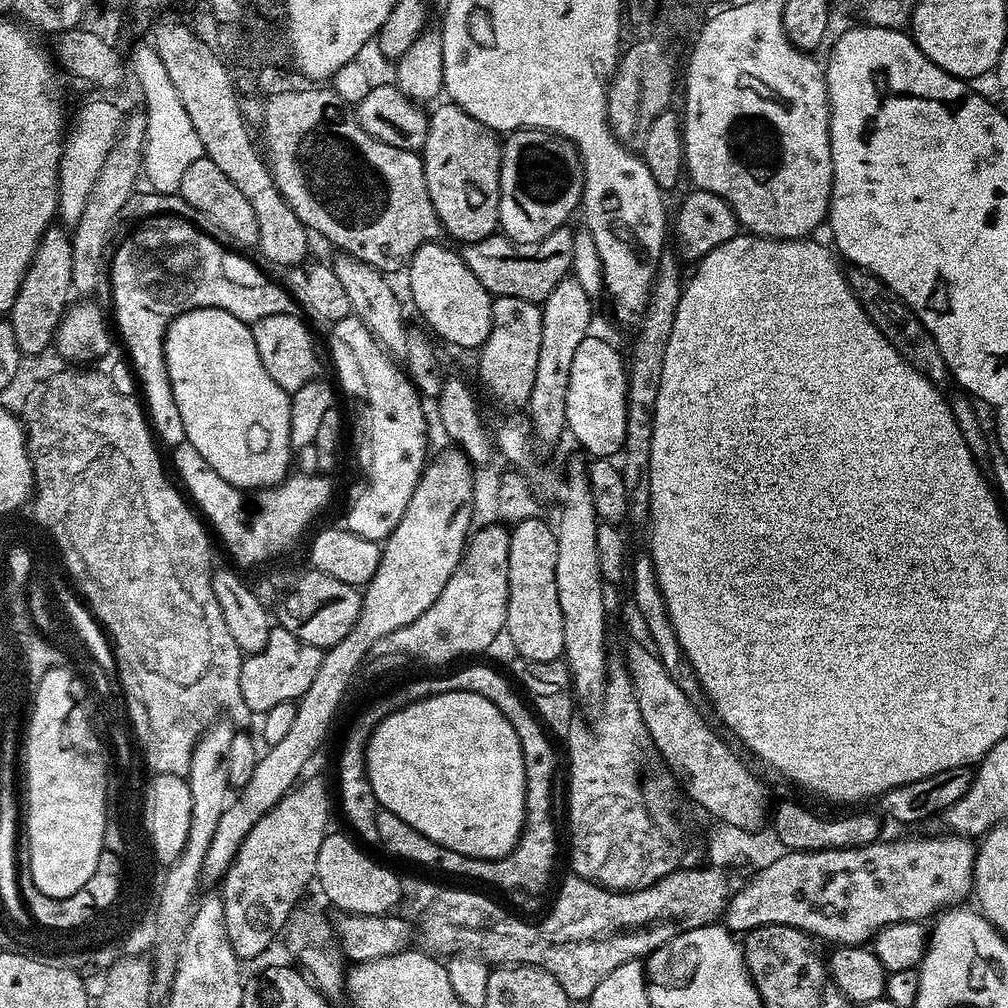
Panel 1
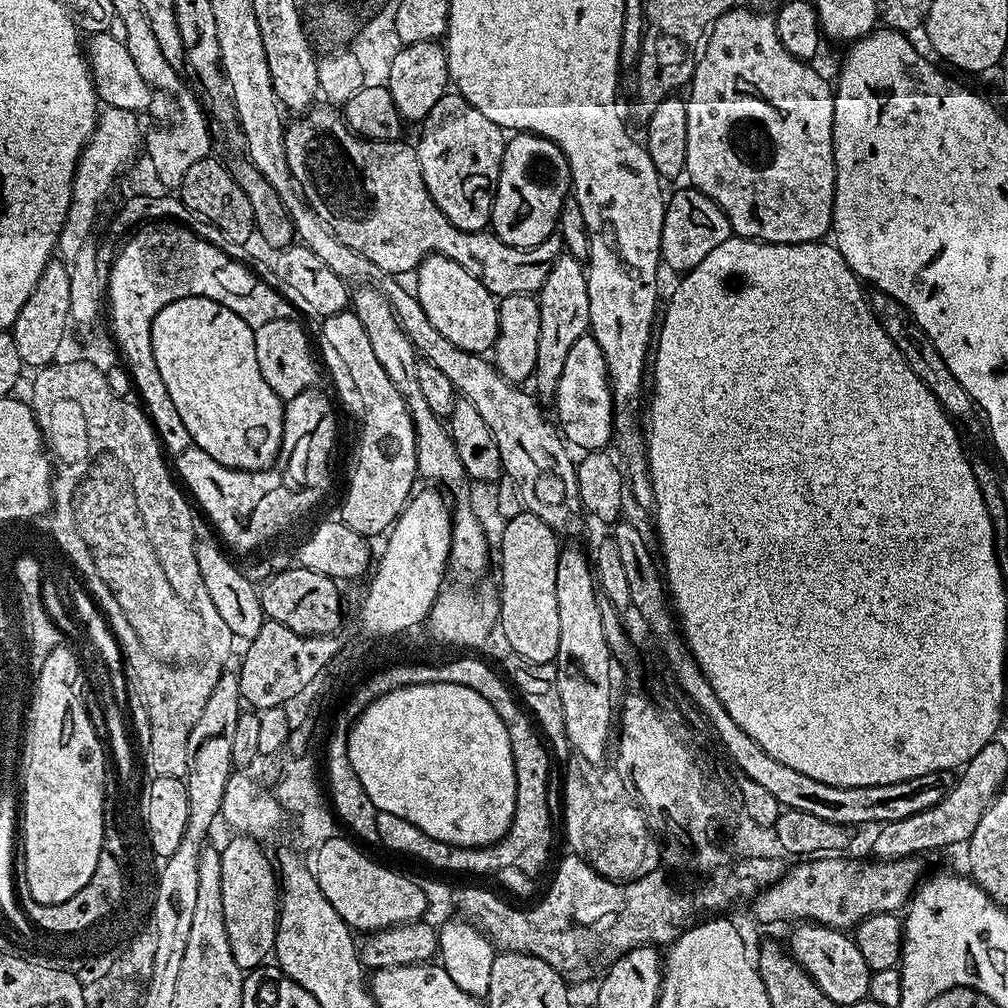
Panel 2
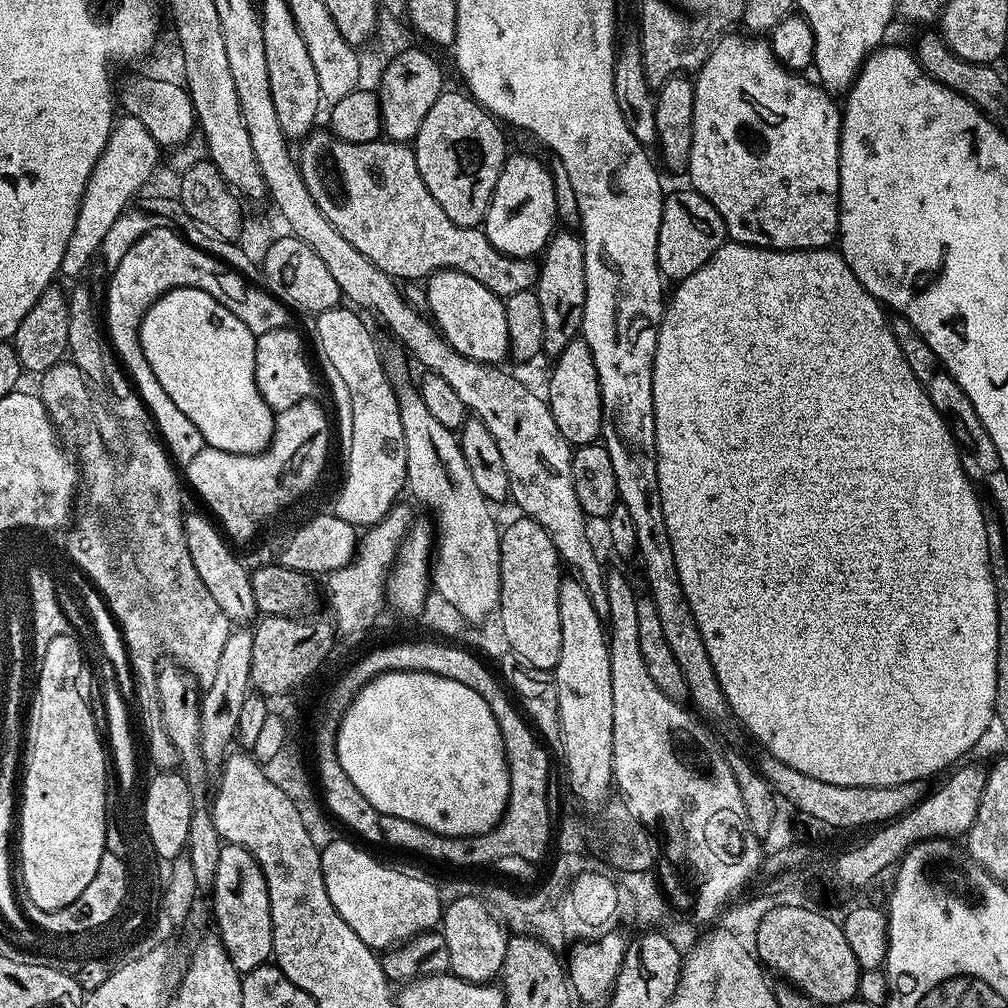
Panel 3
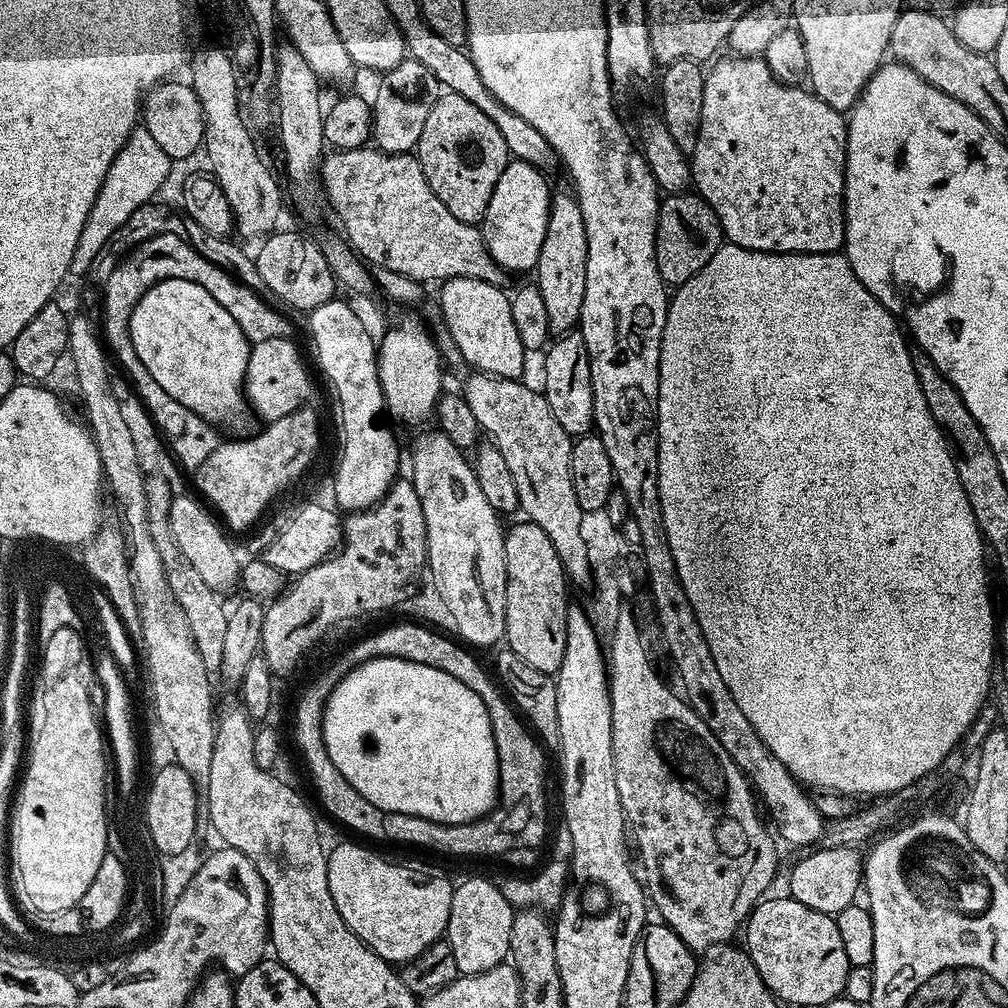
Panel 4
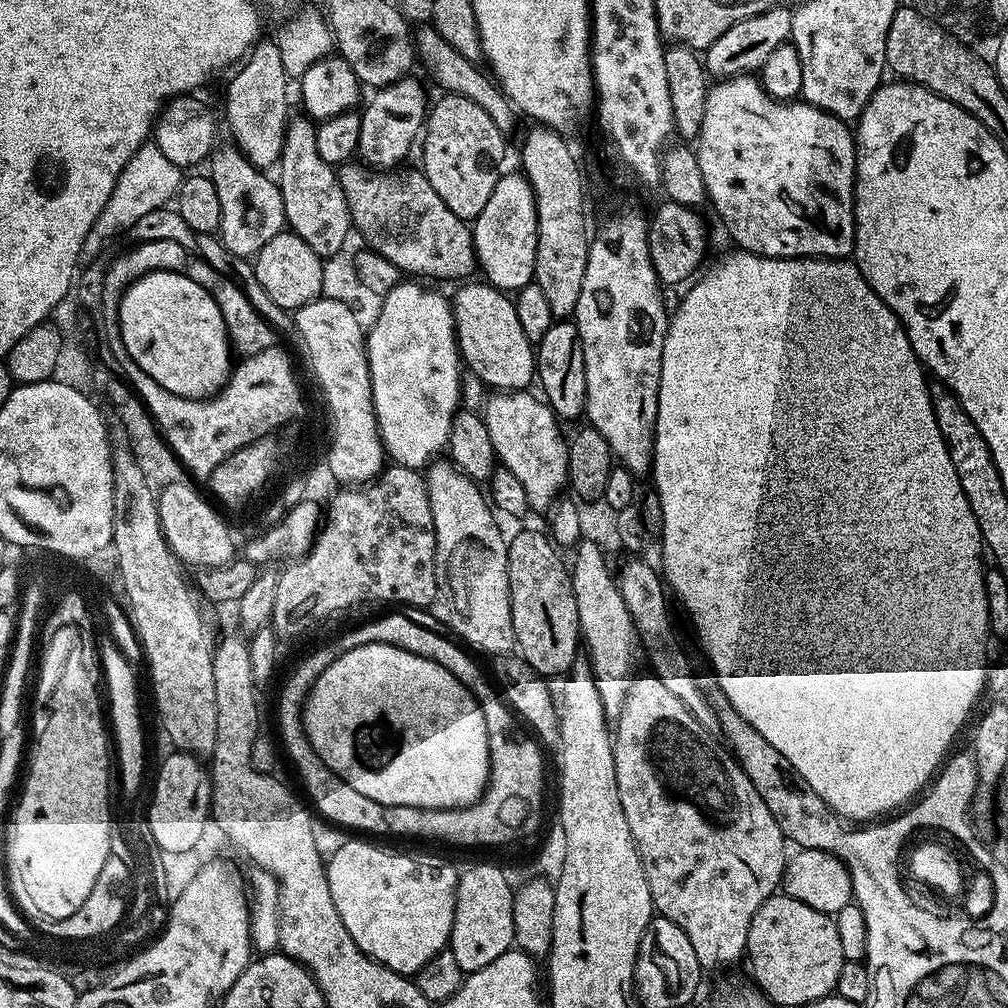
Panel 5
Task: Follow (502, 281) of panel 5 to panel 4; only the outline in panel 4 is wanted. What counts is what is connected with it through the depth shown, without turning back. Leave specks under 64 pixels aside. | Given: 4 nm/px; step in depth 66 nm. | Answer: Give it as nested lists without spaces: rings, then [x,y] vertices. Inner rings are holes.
[[[512,158],[502,170],[502,178],[498,178],[494,186],[494,194],[486,206],[482,231],[490,258],[505,273],[531,273],[535,269],[542,250],[542,238],[546,238],[548,207],[551,204],[546,181],[545,174],[539,168]]]

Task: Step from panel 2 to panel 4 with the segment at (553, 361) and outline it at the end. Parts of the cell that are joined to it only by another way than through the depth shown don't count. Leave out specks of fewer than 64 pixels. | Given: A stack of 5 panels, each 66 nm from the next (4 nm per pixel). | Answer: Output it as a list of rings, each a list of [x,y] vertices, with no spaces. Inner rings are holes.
[[[565,190],[551,197],[548,207],[546,238],[542,238],[542,250],[534,269],[534,283],[542,294],[546,314],[550,318],[550,333],[559,338],[573,331],[580,323],[582,298],[586,298],[586,226],[580,203],[571,191]]]

